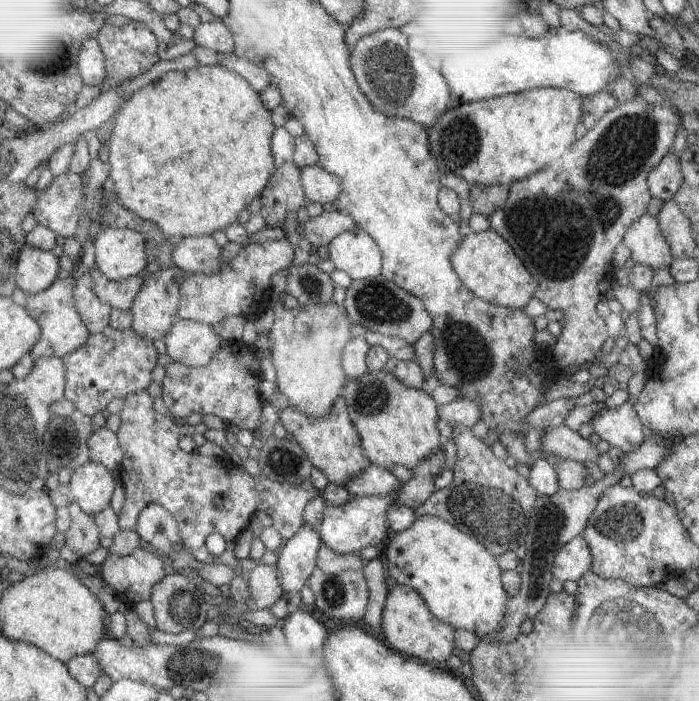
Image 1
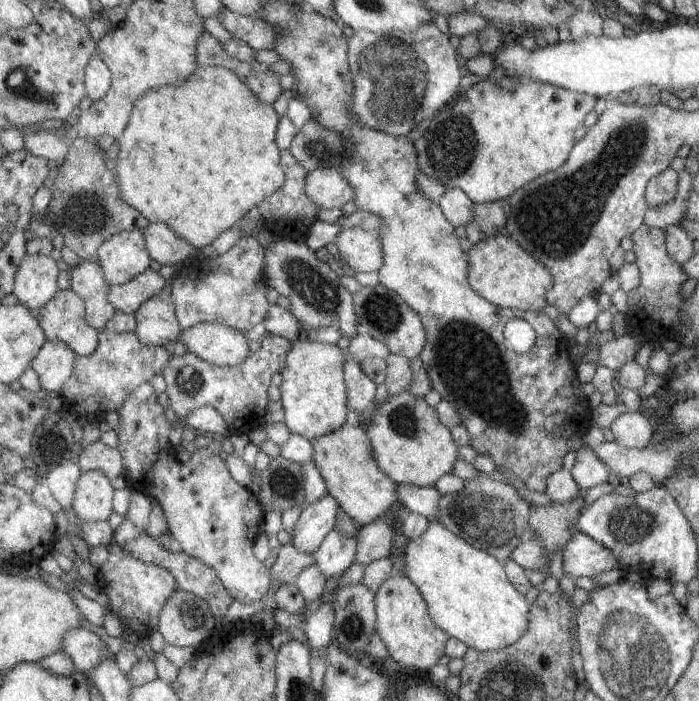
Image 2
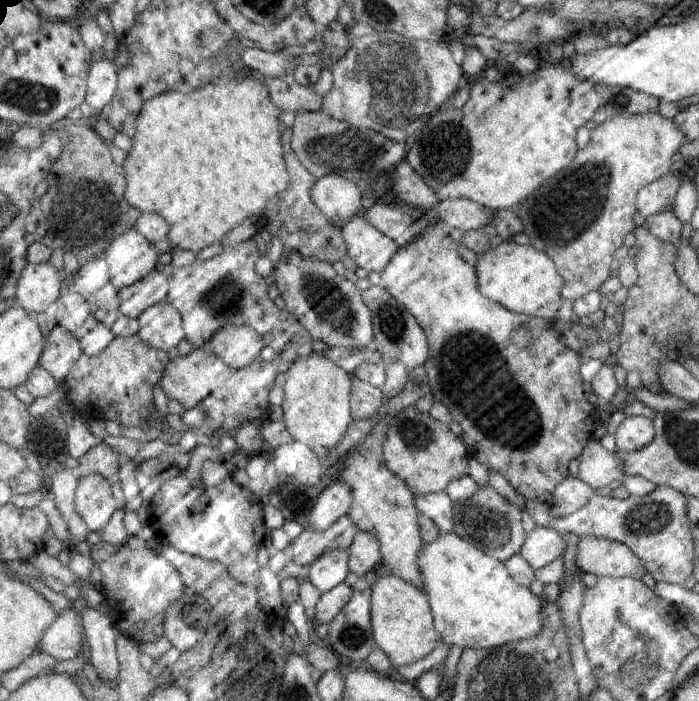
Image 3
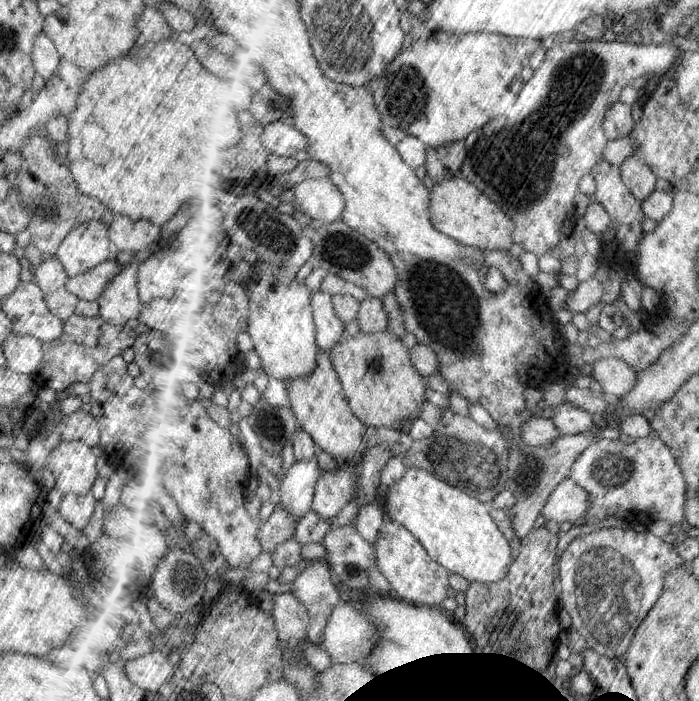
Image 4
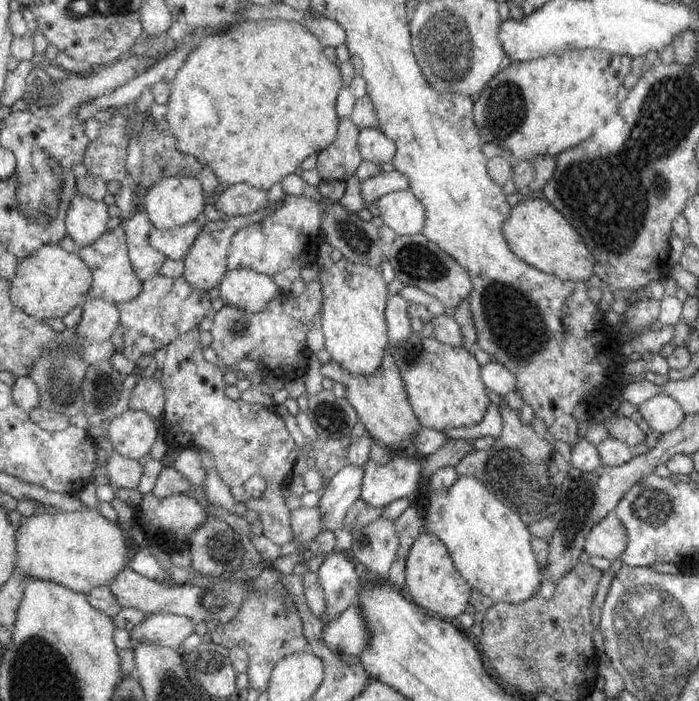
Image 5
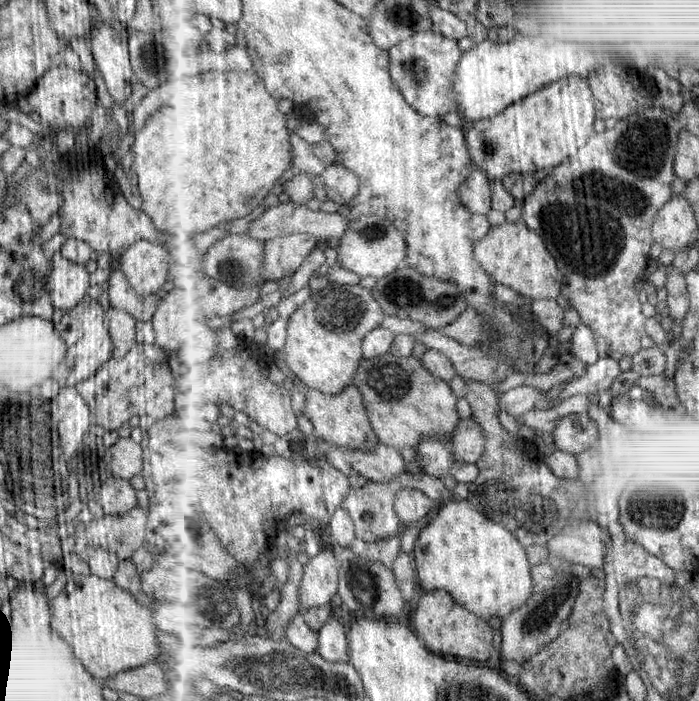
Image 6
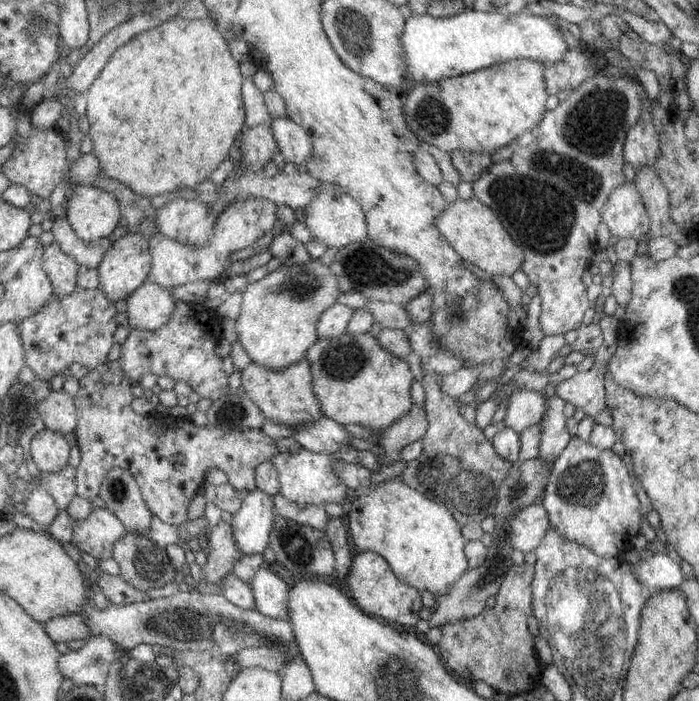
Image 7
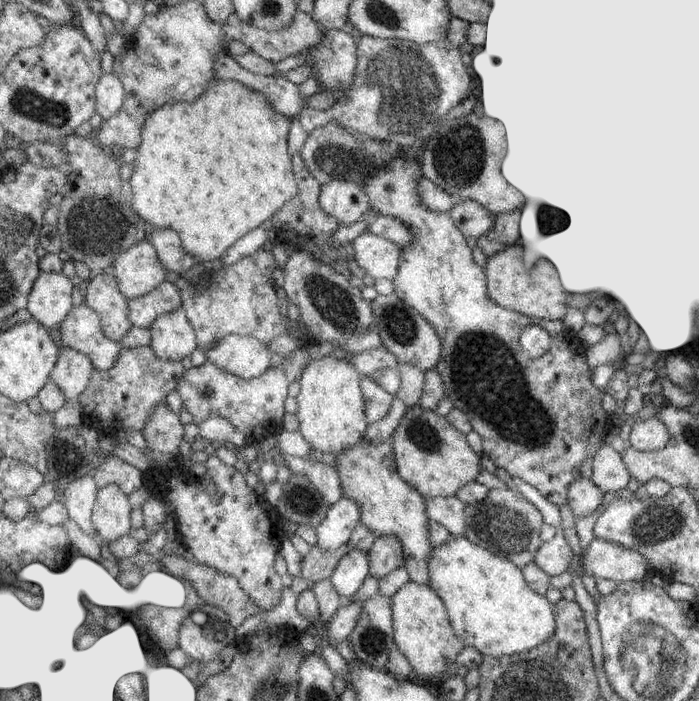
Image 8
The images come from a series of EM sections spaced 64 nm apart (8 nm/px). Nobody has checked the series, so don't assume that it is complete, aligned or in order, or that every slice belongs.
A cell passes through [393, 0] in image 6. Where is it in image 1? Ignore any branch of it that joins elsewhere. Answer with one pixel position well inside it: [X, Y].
[388, 5]

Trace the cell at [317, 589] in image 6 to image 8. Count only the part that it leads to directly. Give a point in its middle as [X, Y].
[343, 515]

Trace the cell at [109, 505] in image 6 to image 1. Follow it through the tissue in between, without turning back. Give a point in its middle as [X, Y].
[90, 486]

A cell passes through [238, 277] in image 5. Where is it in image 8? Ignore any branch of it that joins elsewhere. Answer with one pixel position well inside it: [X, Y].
[248, 358]

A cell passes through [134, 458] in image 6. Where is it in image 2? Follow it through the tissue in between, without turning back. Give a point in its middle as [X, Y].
[96, 456]

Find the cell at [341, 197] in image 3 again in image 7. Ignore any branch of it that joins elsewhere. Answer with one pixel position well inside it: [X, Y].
[294, 143]

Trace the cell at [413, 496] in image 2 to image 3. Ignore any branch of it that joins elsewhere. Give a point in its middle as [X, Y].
[437, 506]

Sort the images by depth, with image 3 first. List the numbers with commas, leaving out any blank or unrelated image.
3, 8, 2, 4, 5, 1, 7, 6

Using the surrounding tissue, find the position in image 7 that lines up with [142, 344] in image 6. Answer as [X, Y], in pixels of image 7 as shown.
[84, 288]

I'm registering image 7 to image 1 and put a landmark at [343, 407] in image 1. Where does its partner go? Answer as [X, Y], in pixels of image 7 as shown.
[308, 372]

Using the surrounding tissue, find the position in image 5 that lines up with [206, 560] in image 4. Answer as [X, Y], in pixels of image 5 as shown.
[247, 537]

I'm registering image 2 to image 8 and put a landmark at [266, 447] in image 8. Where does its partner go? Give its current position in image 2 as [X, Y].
[250, 436]

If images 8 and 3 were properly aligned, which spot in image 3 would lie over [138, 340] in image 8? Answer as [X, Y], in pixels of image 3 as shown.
[124, 327]

